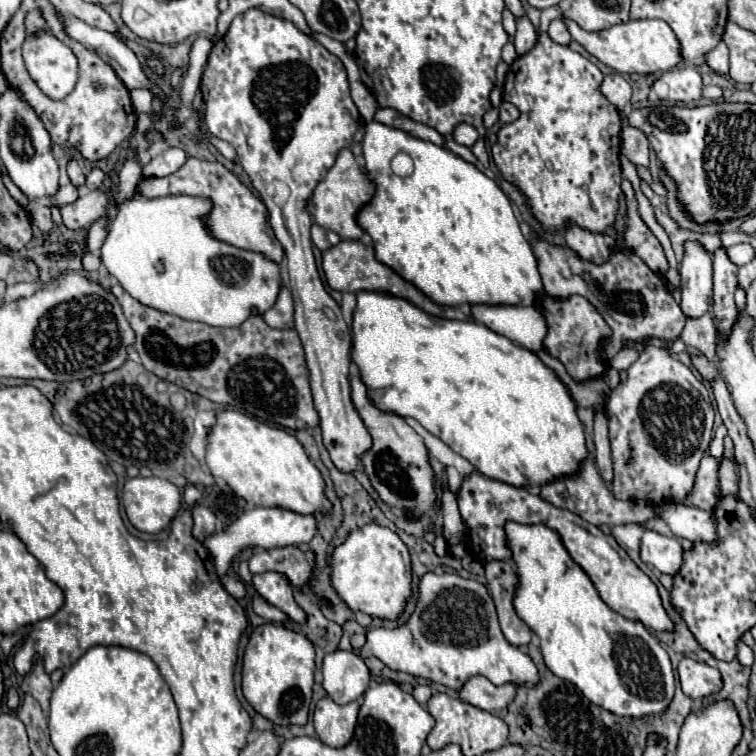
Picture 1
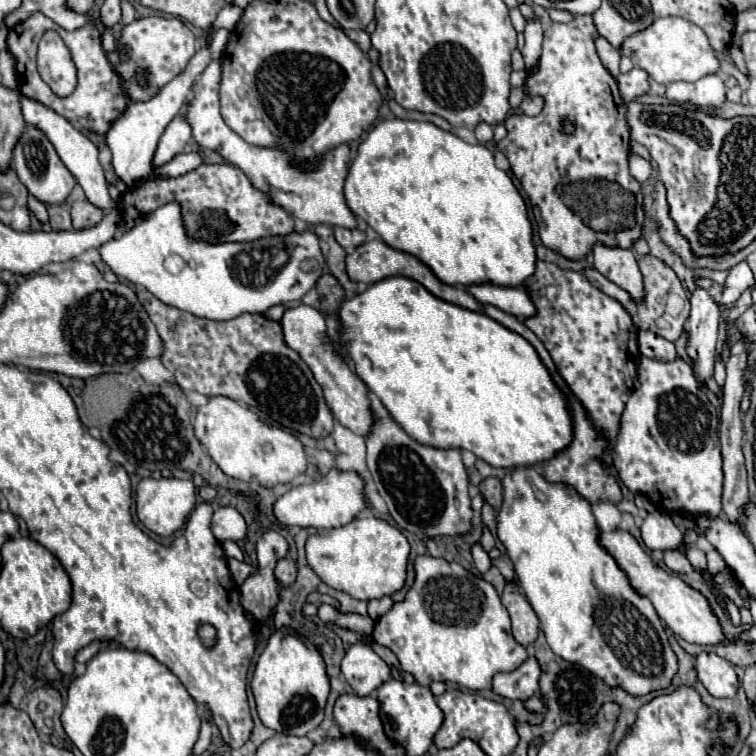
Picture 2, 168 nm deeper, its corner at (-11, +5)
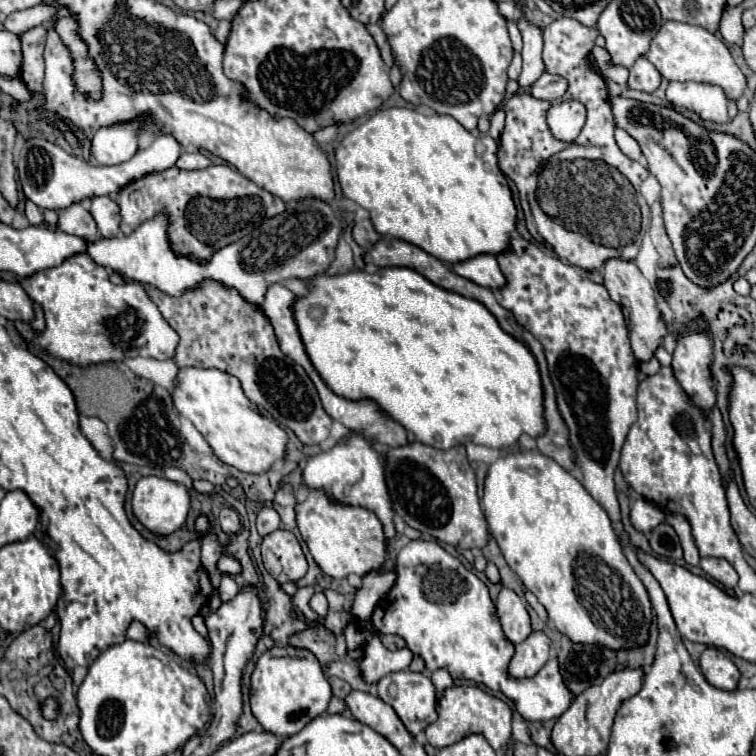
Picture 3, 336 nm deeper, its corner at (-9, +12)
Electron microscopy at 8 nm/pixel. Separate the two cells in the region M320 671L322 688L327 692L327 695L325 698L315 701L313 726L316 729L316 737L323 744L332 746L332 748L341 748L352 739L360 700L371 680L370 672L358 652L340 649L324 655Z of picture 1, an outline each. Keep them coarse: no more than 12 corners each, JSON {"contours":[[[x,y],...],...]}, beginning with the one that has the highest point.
{"contours":[[[355,651],[325,654],[322,688],[341,705],[360,701],[371,680]],[[315,701],[316,737],[332,748],[352,739],[360,701]]]}

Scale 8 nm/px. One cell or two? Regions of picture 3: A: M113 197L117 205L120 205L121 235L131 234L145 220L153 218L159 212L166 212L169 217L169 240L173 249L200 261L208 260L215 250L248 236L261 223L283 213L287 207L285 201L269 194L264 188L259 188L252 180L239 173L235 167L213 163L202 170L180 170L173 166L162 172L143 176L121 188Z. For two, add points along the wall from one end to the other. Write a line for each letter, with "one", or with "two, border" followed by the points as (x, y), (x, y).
A: one

